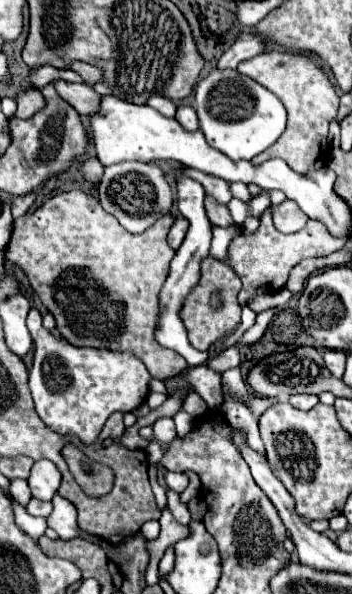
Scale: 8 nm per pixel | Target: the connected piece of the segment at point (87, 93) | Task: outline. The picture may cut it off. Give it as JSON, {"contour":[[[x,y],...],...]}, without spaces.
{"contour":[[[52,80],[56,92],[60,94],[62,100],[66,100],[70,106],[78,110],[82,116],[90,116],[94,110],[98,110],[100,94],[96,94],[90,86],[86,84],[74,84],[66,80]]]}

